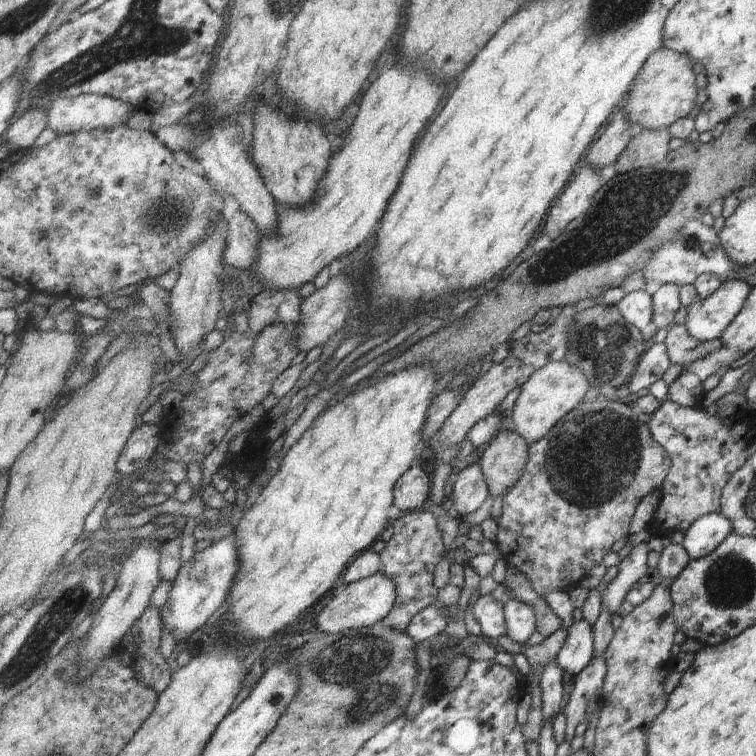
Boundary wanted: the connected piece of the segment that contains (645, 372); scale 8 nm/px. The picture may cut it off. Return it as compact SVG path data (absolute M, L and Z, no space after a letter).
M654 343L647 354L643 354L641 362L631 374L631 380L628 382L628 388L631 393L641 392L643 388L650 388L665 376L672 362L669 356L667 344Z

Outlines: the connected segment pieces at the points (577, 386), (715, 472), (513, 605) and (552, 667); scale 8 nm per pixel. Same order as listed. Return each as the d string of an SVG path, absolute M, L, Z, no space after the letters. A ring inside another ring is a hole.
M565 359L549 362L535 371L521 386L520 394L509 415L513 428L530 444L545 438L569 414L583 402L591 384L582 370Z
M671 401L662 403L651 415L648 425L653 438L669 452L672 460L670 473L662 484L659 505L653 514L654 521L667 529L685 532L699 517L719 513L722 489L747 458L747 444L743 440L747 430L735 418L735 414L719 418L717 414L677 406Z
M510 598L504 604L508 636L516 643L525 644L538 630L535 610L524 602Z
M557 659L551 660L541 674L543 726L555 724L555 719L564 712L569 688L563 684L563 670Z

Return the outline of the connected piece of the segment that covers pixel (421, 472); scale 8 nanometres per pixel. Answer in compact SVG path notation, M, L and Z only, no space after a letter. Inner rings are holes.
M422 464L411 467L397 481L394 490L394 505L403 512L419 511L431 495L431 478Z

